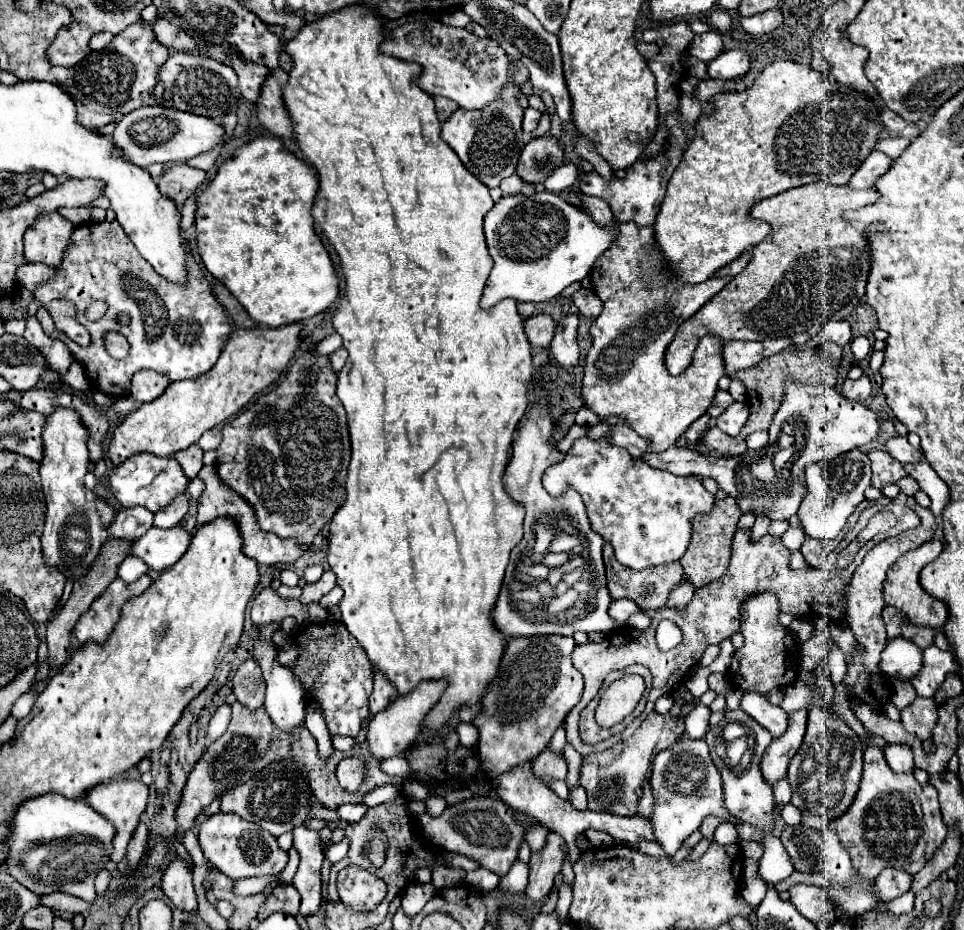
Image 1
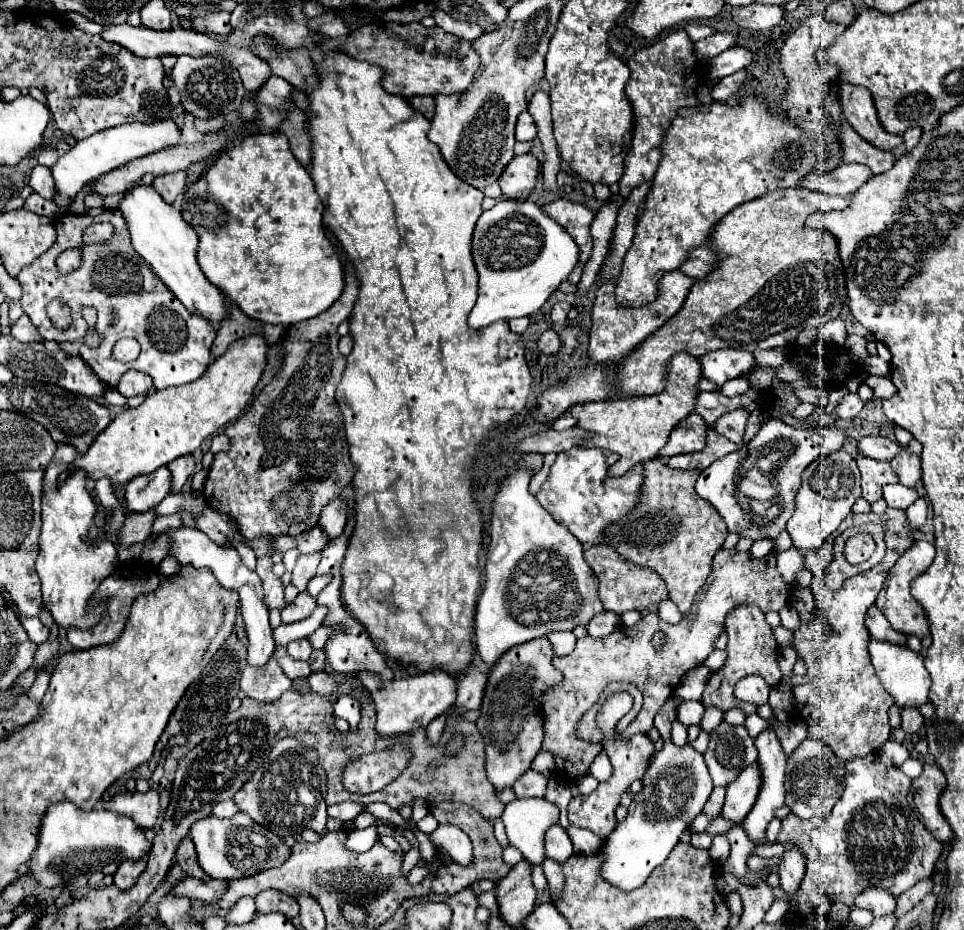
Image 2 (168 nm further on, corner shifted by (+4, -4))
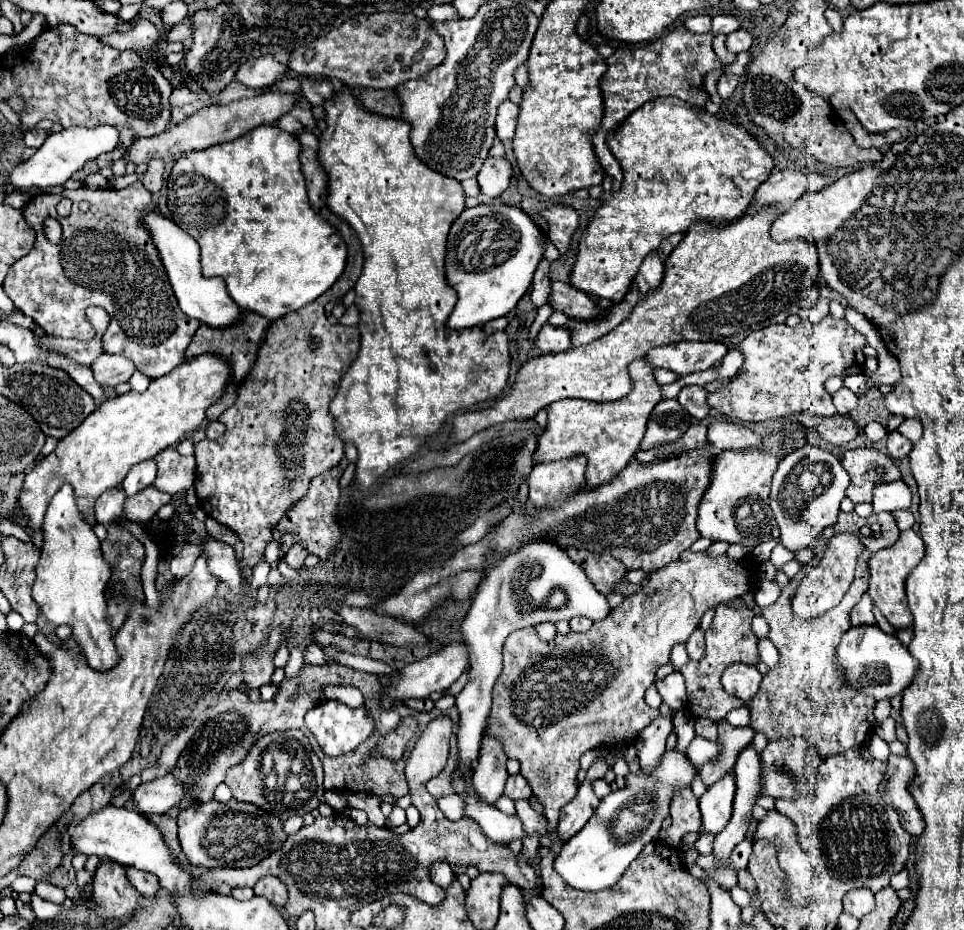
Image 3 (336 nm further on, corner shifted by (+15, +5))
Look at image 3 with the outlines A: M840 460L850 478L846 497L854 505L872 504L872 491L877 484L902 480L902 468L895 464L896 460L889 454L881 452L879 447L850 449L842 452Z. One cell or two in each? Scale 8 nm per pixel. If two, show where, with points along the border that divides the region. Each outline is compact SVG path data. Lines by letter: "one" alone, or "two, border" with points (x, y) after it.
A: one

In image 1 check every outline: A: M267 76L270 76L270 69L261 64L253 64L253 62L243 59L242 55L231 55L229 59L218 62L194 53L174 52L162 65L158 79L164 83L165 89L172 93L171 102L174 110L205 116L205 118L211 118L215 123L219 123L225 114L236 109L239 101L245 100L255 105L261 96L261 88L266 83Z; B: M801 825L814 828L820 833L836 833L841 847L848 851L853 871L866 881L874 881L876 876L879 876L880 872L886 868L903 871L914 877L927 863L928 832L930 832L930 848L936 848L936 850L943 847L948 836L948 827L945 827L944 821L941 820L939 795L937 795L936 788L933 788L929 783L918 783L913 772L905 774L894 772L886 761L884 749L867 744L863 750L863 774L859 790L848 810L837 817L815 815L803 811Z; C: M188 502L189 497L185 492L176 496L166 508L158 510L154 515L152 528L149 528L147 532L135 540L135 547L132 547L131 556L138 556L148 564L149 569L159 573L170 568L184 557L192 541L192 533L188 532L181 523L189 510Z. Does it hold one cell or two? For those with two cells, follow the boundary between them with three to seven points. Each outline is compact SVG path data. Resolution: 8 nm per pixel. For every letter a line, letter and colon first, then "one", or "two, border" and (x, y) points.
A: two, border (221, 62), (233, 69), (237, 77), (238, 91), (243, 99)
B: one
C: two, border (180, 522), (178, 521), (170, 527), (164, 528), (153, 525)

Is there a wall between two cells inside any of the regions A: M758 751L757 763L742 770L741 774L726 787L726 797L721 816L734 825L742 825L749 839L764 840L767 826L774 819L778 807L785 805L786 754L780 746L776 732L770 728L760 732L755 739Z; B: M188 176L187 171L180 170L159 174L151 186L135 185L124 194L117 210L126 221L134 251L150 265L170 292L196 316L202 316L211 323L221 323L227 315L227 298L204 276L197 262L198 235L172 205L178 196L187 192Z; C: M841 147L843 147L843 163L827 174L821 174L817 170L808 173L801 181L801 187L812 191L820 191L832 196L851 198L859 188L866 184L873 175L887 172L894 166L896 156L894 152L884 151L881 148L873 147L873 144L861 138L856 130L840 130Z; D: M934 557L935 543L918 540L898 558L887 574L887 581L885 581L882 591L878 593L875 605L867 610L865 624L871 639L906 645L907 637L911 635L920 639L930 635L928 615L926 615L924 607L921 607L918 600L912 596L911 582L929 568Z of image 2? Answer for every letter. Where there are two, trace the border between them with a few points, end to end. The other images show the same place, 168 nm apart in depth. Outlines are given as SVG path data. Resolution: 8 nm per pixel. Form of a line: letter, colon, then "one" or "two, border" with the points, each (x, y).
A: two, border (757, 762), (760, 769), (759, 792), (755, 802), (740, 824)
B: two, border (151, 185), (164, 200), (171, 204)
C: two, border (843, 163), (863, 163), (873, 174)
D: two, border (874, 605), (882, 612), (893, 629), (902, 631), (907, 636)

